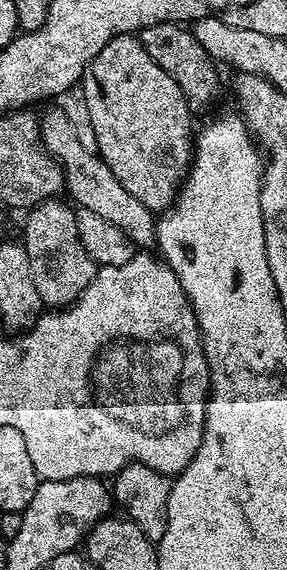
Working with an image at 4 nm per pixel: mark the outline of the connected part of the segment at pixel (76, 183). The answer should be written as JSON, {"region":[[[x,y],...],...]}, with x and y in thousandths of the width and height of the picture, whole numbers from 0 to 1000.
{"region":[[[174,188],[160,200],[143,200],[139,218],[146,253],[174,274],[213,289],[216,304],[230,309],[226,337],[244,339],[240,351],[272,367],[334,370],[334,377],[348,377],[348,384],[376,384],[390,398],[418,398],[418,405],[432,405],[432,412],[446,412],[446,419],[463,423],[470,432],[533,432],[551,412],[544,375],[502,363],[488,349],[467,347],[460,335],[429,328],[418,314],[390,307],[376,286],[362,286],[331,263],[279,258],[265,230],[251,230],[251,216],[237,216],[237,202],[223,202],[223,195],[199,188]]]}

